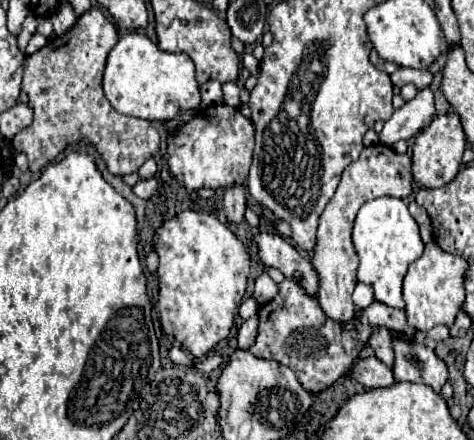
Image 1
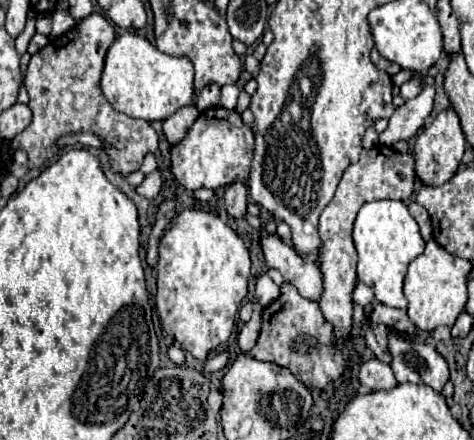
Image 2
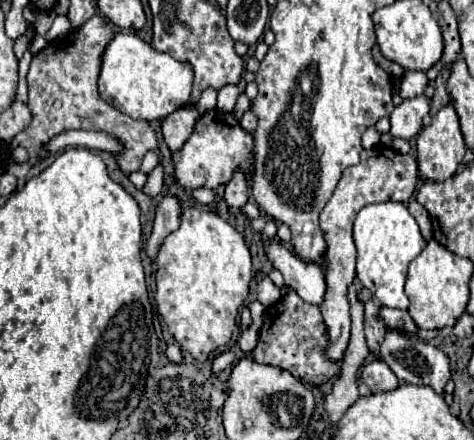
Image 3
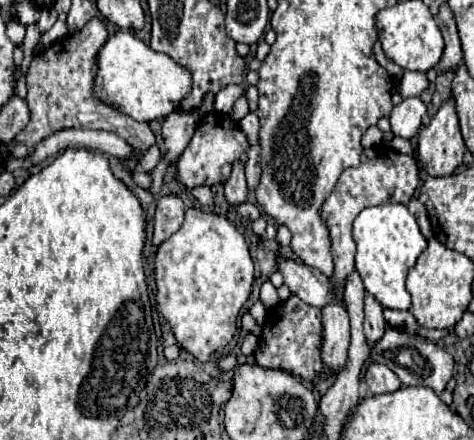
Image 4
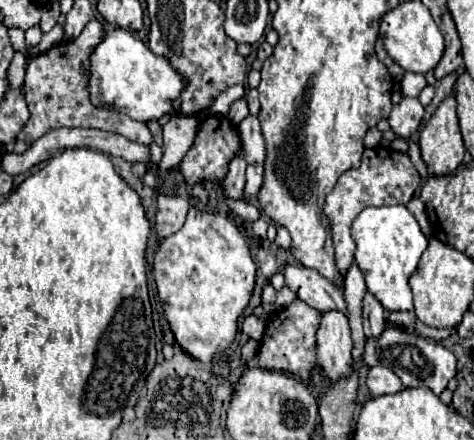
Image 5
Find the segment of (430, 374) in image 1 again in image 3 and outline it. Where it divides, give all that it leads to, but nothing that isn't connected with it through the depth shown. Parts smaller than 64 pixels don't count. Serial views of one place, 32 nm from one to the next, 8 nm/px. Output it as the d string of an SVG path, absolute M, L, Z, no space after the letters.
M396 330L386 332L384 342L380 344L378 360L392 368L392 372L398 376L400 384L430 386L436 394L442 394L446 382L450 380L450 358L434 344L424 342L418 336L406 336L404 332L396 332Z

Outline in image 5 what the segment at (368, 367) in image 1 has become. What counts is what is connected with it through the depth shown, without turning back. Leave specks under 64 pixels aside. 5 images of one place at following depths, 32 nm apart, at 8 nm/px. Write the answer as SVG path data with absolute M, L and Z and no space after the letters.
M370 368L366 384L372 396L386 396L386 394L396 394L404 390L400 378L388 368Z

